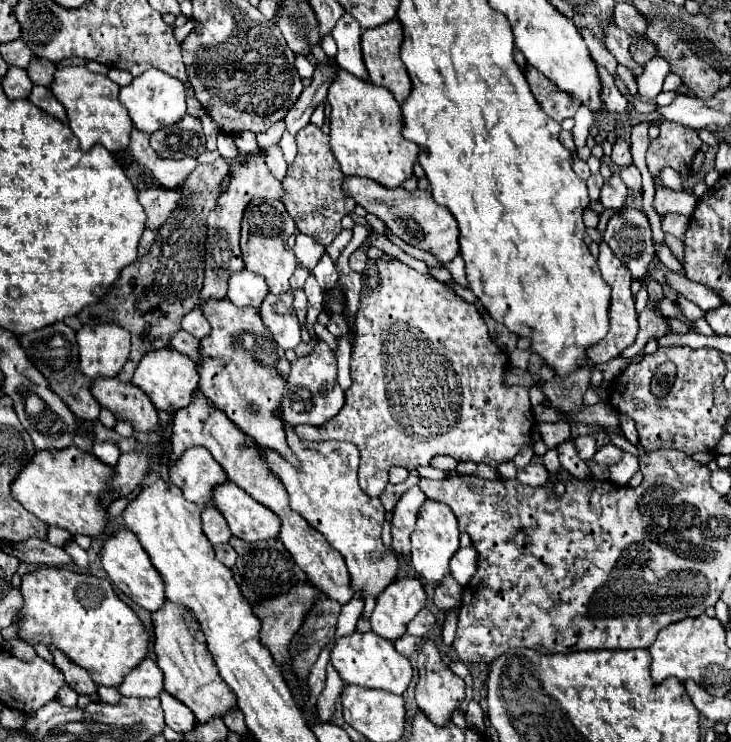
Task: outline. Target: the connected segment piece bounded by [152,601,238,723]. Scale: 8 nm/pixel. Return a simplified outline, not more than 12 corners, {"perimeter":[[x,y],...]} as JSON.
{"perimeter":[[184,607],[152,613],[164,689],[198,723],[236,709]]}

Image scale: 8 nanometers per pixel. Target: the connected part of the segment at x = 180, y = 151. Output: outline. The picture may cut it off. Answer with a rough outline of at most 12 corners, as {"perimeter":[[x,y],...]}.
{"perimeter":[[200,119],[152,133],[150,147],[166,159],[206,151]]}

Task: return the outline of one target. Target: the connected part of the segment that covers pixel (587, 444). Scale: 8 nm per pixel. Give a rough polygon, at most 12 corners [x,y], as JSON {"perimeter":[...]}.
{"perimeter":[[592,435],[574,439],[580,459],[590,459],[596,453]]}

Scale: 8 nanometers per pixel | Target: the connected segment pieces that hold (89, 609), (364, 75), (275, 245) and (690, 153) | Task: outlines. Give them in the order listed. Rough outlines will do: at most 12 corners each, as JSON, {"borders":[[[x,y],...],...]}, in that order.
{"borders":[[[24,575],[20,637],[118,687],[148,631],[108,579]],[[344,13],[332,37],[340,69],[368,81],[362,59],[362,29]],[[252,199],[240,247],[270,293],[290,289],[296,231],[282,201]],[[662,121],[646,163],[690,169],[702,141],[692,127]]]}

